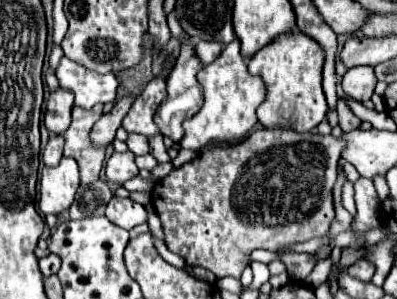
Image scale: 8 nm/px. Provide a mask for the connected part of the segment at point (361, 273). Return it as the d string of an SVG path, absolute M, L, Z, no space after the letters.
M360 259L360 261L356 261L348 271L350 271L350 275L354 275L354 277L358 277L358 279L362 279L362 281L370 281L372 275L374 275L374 269L376 269L376 267L374 267L370 261Z

